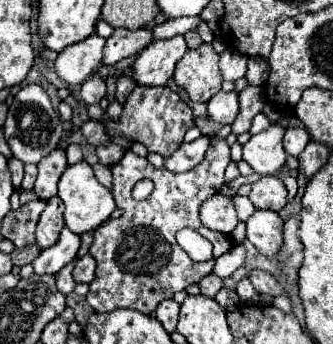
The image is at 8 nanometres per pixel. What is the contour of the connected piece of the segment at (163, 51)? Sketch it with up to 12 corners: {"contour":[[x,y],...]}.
{"contour":[[184,36],[152,42],[130,66],[134,82],[164,86]]}

